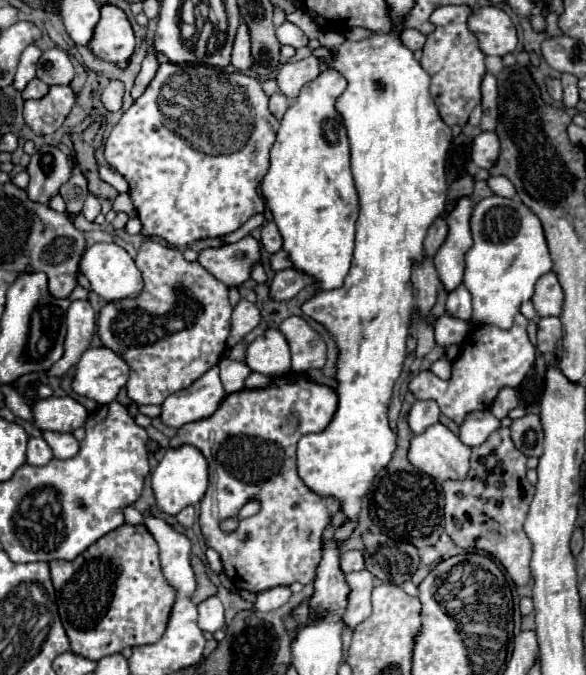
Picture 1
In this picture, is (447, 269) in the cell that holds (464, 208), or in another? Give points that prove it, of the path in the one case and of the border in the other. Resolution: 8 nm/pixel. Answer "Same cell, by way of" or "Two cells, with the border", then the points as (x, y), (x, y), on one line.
Same cell, by way of (454, 252)

